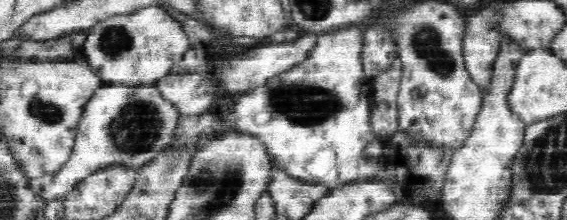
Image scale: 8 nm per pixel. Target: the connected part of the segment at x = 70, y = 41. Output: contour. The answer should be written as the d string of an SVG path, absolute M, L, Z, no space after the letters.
M88 29L72 30L70 34L62 34L48 40L21 41L21 56L29 58L52 58L52 60L74 60L82 56L82 46L86 42Z

